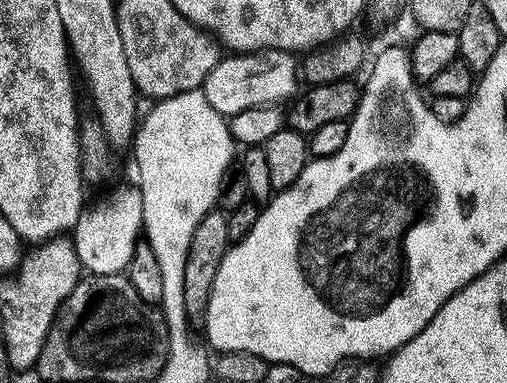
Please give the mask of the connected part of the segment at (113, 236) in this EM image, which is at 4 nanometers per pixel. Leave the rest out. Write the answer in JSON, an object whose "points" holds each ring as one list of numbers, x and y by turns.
{"points":[[137,185,118,186,107,198,83,209,72,231,78,260,91,274,120,274,129,267,132,252,143,237,142,191]]}

